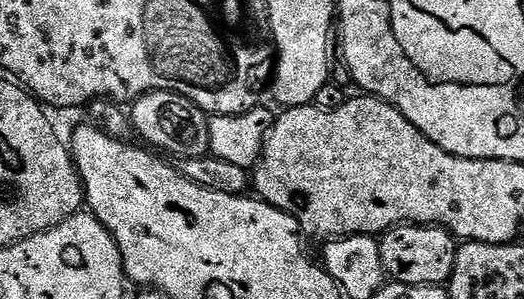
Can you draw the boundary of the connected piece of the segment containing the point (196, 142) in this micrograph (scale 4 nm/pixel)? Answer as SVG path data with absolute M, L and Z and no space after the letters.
M150 91L130 107L131 126L145 139L143 142L165 156L176 155L177 160L209 154L208 121L209 116L202 108L173 91Z

